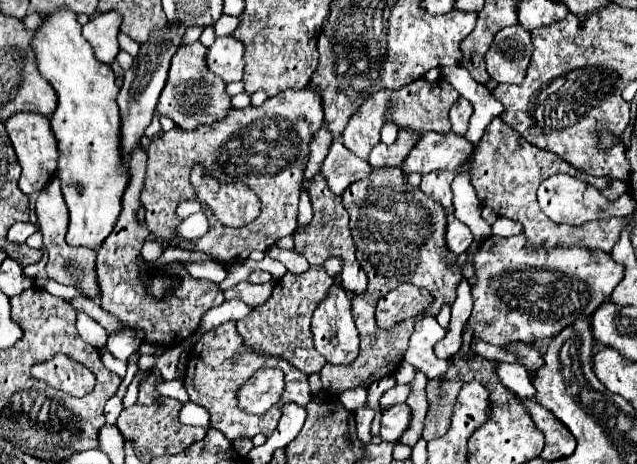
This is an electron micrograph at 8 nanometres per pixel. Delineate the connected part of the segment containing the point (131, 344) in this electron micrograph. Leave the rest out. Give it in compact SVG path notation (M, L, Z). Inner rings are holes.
M127 328L116 334L109 334L106 347L117 359L127 361L141 343L142 340L135 337L134 331Z

